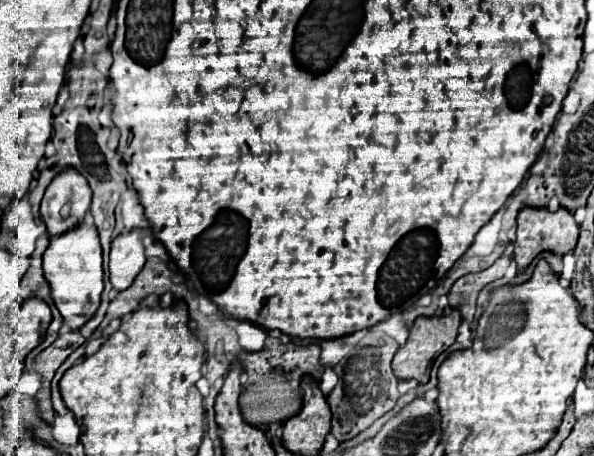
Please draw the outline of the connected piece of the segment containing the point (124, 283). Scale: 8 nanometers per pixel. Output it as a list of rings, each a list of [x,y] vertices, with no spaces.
[[[142,228],[124,230],[112,240],[110,250],[110,282],[116,290],[124,290],[132,284],[136,274],[146,262]]]

